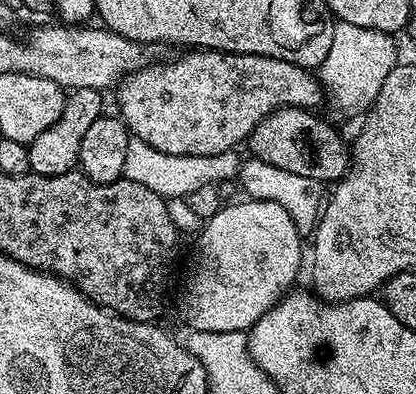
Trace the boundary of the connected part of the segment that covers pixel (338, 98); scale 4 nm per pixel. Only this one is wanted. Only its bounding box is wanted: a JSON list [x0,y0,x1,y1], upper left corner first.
[319,23,399,112]

